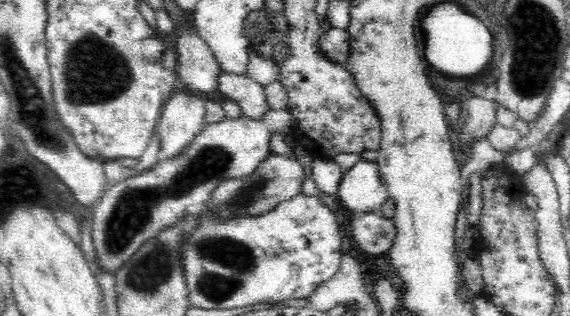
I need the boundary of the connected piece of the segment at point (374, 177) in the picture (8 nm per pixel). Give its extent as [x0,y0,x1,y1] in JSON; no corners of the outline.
[336,159,389,214]

